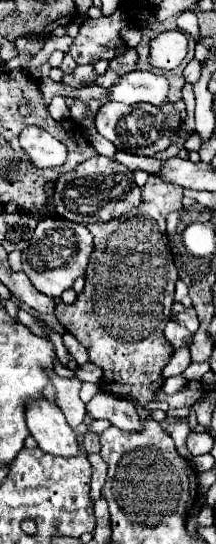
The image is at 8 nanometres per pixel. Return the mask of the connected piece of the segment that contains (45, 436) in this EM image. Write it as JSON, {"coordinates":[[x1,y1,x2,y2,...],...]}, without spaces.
{"coordinates":[[47,399,27,405,27,427,39,449,59,457,81,455,81,445,75,437,75,431,67,425,65,415,57,405,51,405]]}

